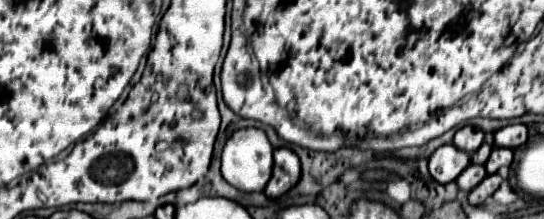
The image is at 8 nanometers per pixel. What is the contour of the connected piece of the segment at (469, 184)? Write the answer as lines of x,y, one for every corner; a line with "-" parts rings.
468,165
468,167
460,173
460,177
456,179
456,183
458,183
458,187
460,187
462,191
472,191
486,175
488,175
488,173
486,173
486,167
484,167
484,165

